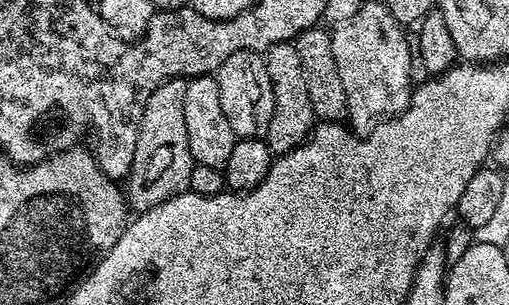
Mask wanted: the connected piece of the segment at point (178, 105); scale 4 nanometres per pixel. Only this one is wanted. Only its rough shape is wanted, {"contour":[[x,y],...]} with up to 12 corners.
{"contour":[[184,79],[159,85],[137,132],[127,204],[142,212],[191,185]]}

